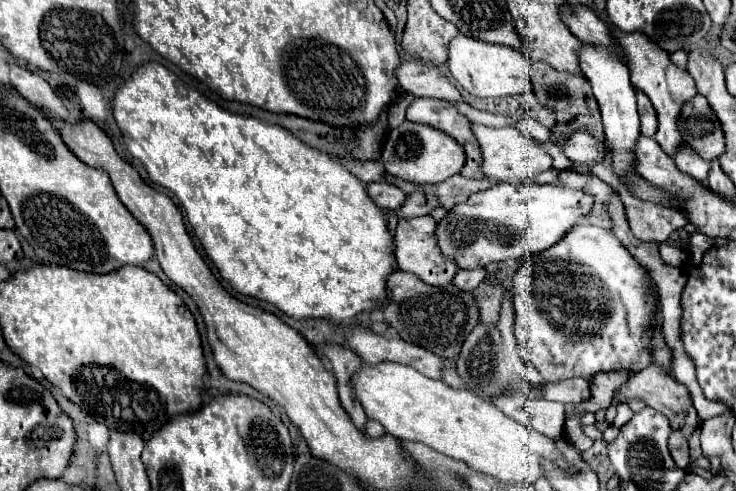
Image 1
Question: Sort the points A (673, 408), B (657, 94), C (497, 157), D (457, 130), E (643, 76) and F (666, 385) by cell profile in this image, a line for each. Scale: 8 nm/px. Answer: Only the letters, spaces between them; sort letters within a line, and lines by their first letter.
A F
B E
C
D

